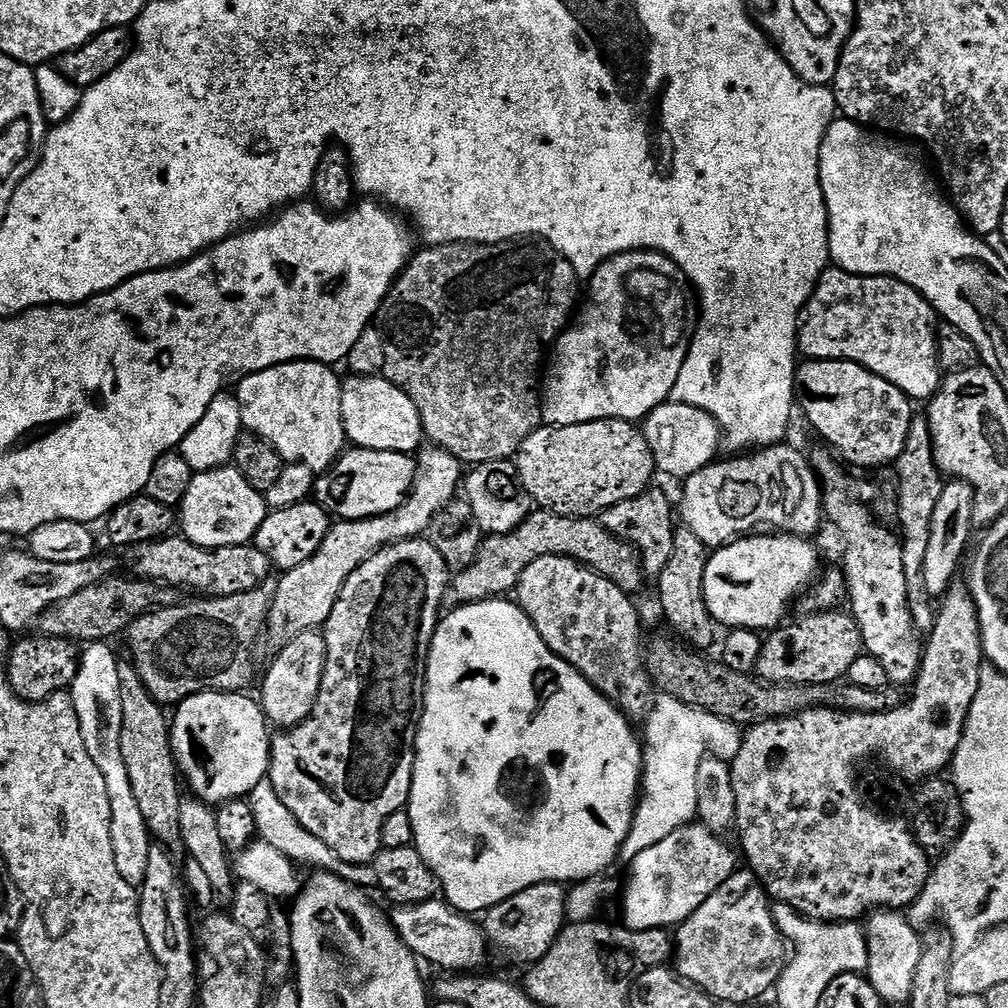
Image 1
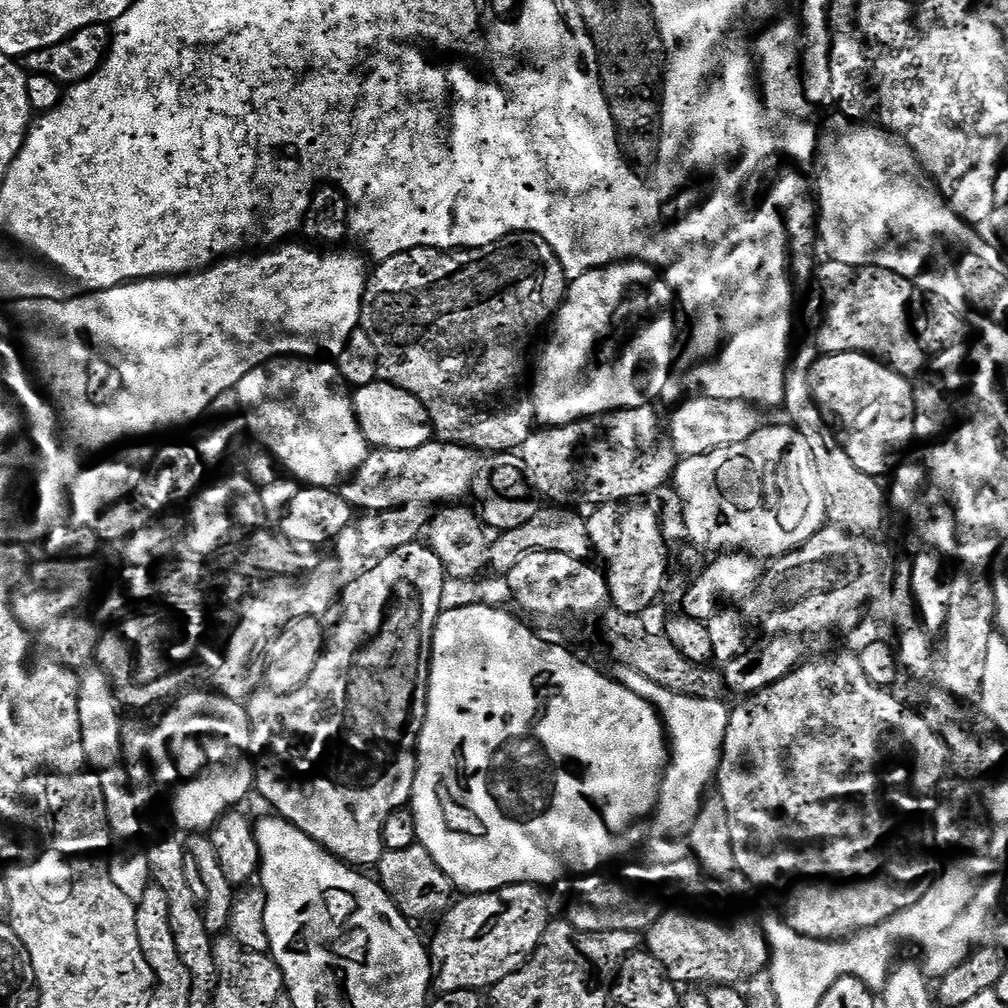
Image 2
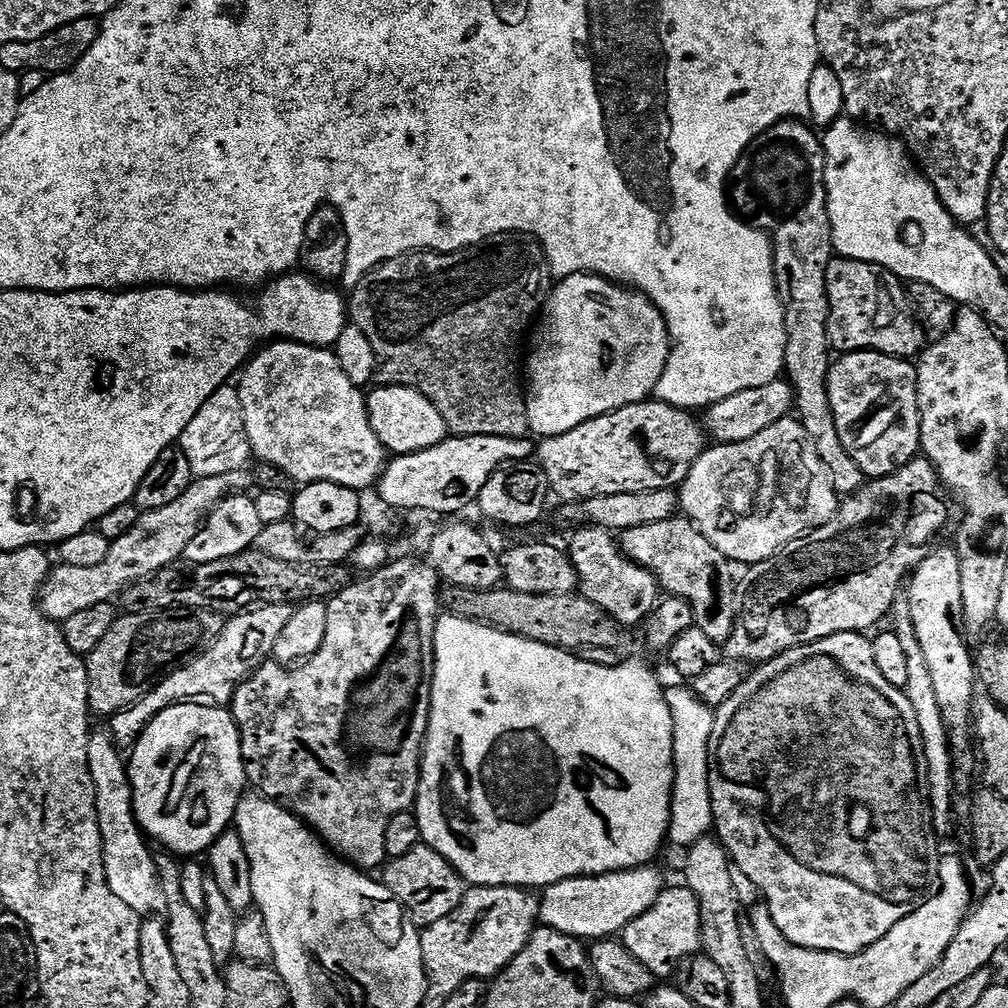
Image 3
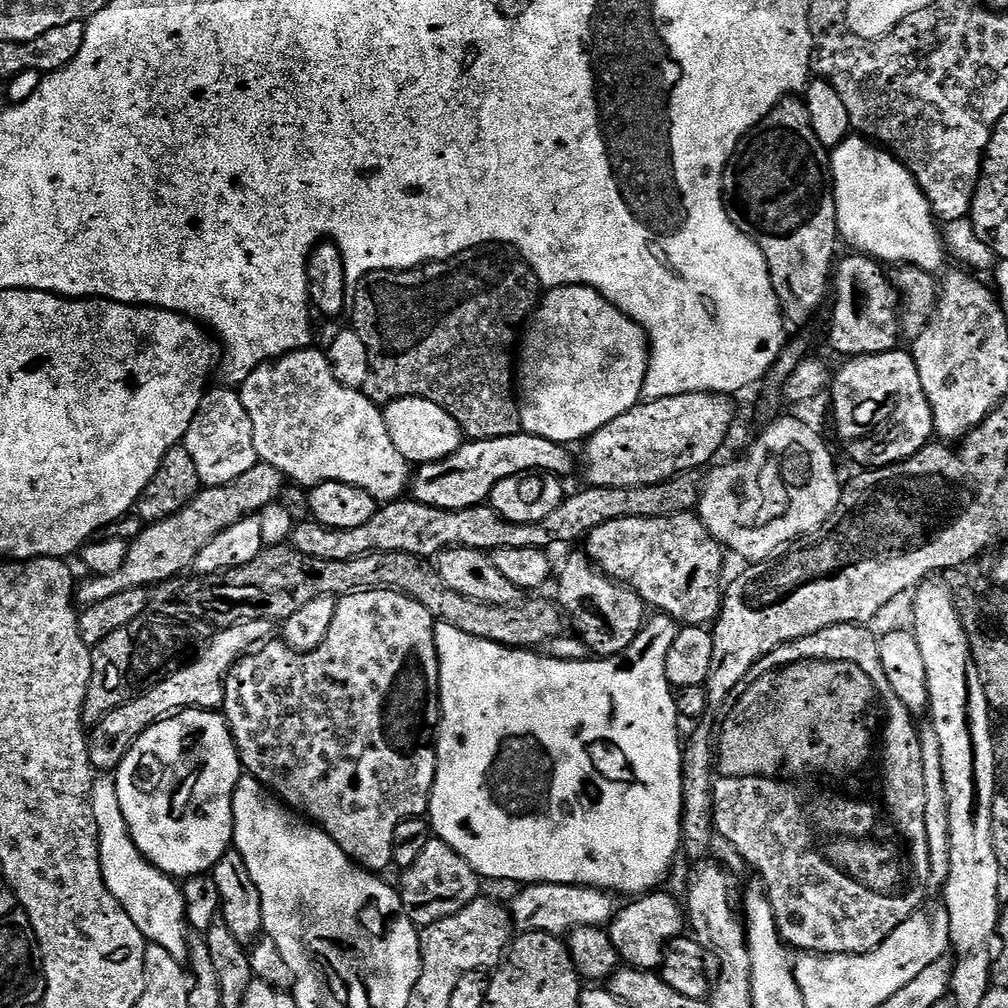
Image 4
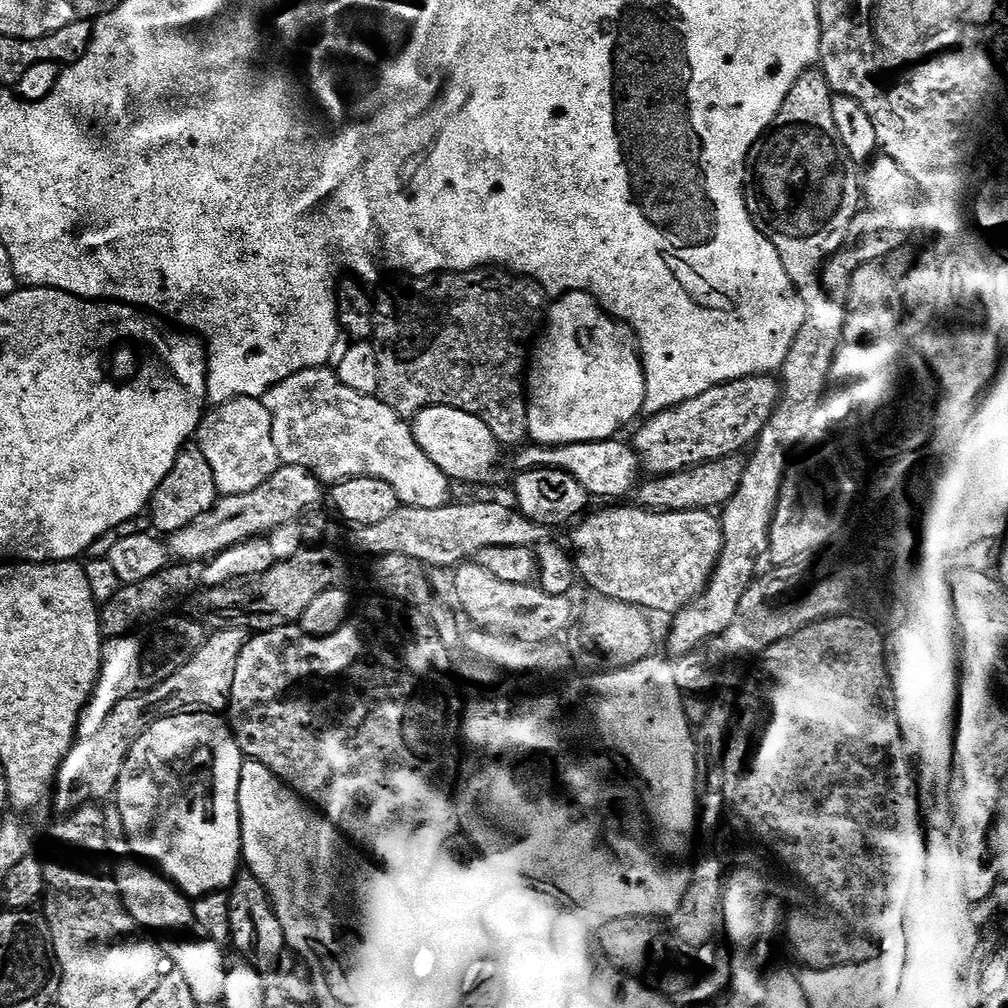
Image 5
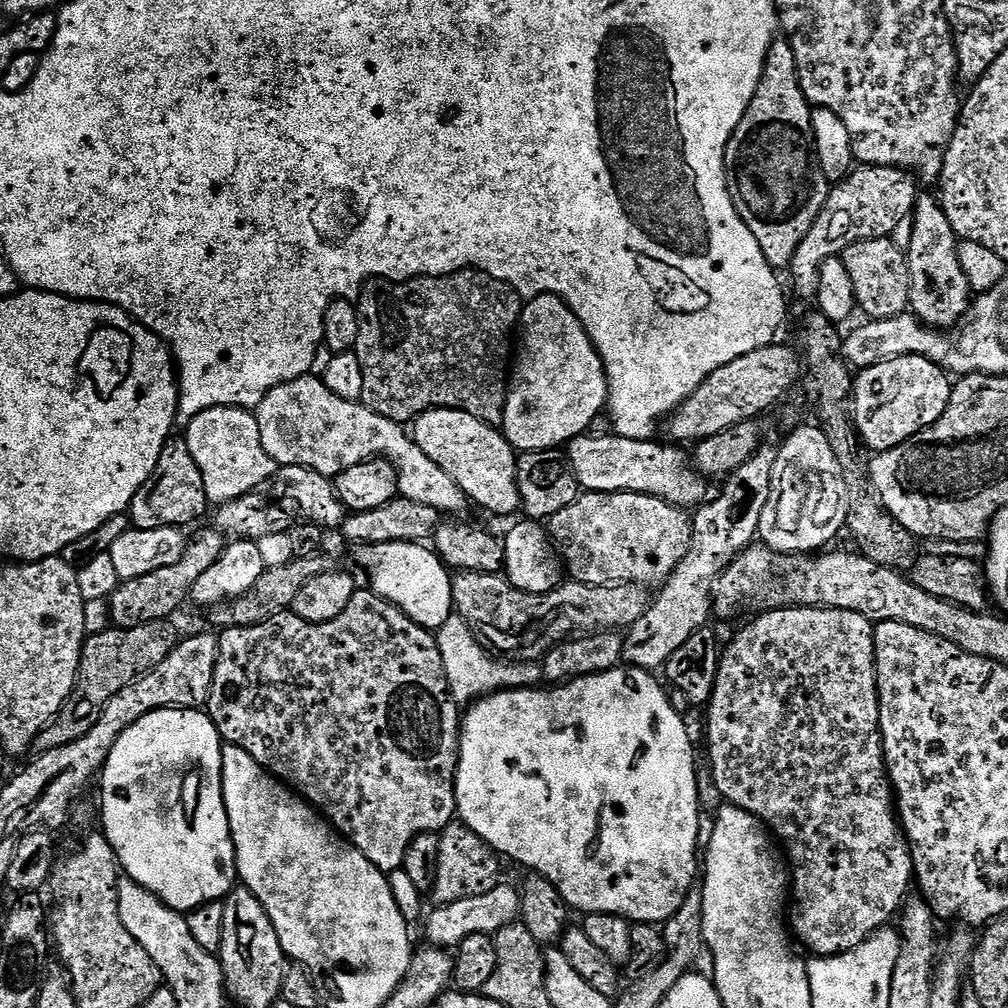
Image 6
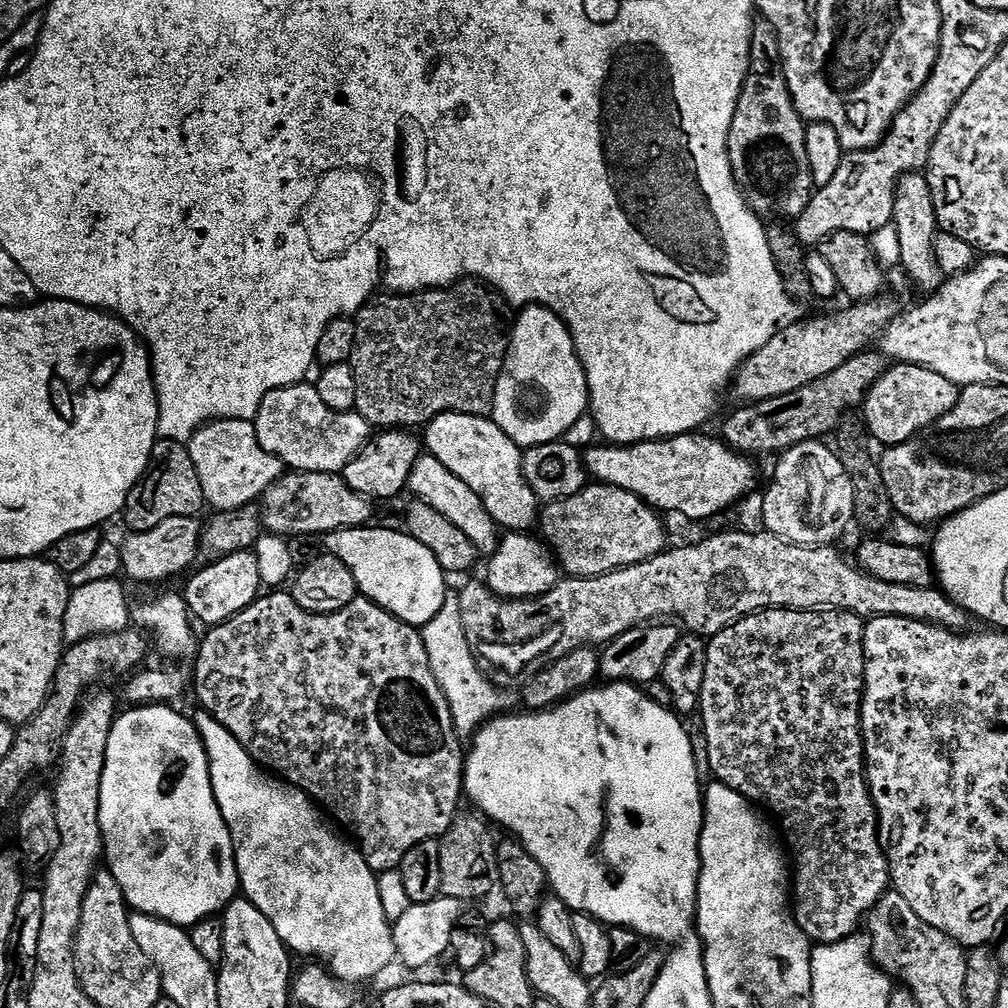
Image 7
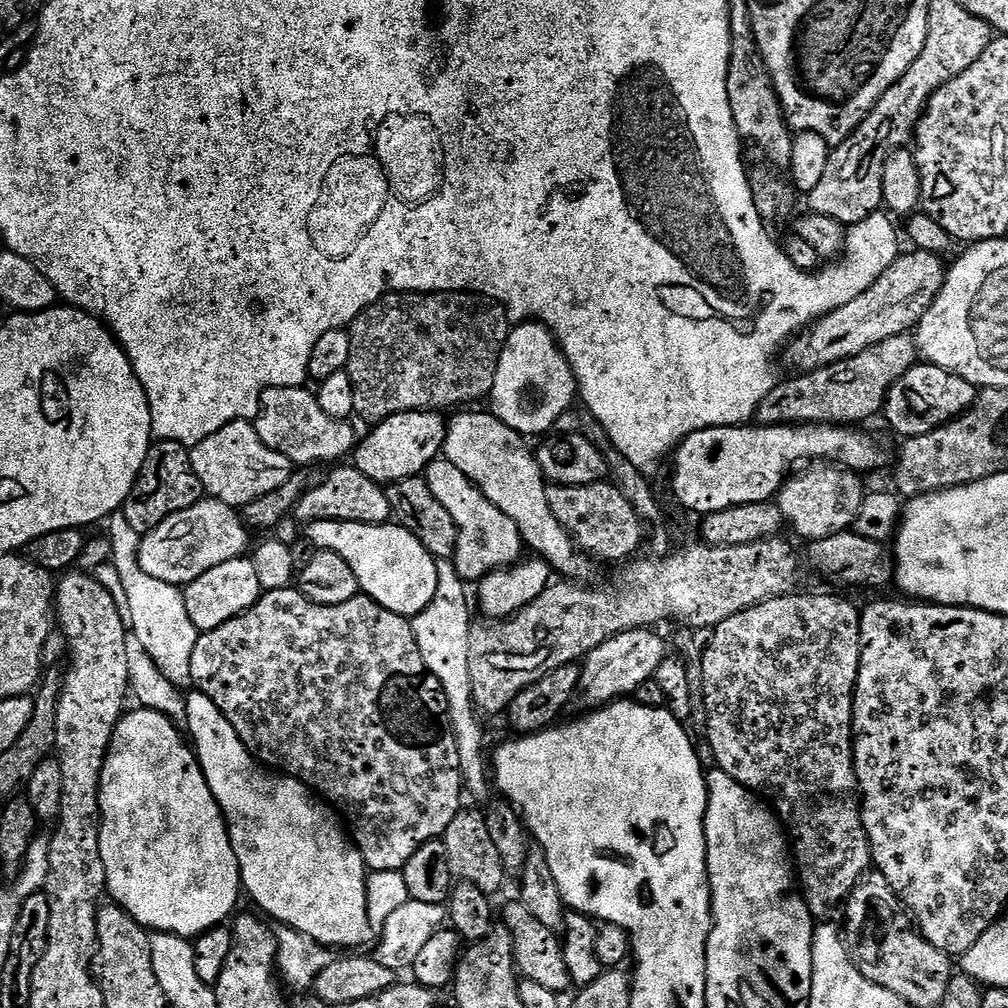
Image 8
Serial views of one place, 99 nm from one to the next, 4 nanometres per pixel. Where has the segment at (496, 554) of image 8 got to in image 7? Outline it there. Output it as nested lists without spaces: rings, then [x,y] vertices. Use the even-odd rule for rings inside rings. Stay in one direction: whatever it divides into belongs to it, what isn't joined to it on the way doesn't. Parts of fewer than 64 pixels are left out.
[[[427,454],[421,455],[408,479],[407,491],[413,492],[411,495],[415,499],[434,506],[438,514],[446,514],[446,518],[450,518],[450,522],[454,522],[454,526],[458,526],[458,530],[462,530],[462,534],[466,534],[466,538],[474,542],[477,553],[491,554],[496,551],[498,525],[492,521],[492,516],[486,510],[482,498],[478,498],[478,494],[474,494],[474,490],[470,490],[470,486],[462,482],[462,478],[446,470],[446,466],[438,462],[438,458]]]

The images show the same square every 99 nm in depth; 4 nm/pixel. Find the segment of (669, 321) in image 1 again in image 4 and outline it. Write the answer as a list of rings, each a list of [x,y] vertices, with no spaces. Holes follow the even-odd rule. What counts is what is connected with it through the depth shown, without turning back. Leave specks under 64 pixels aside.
[[[581,284],[547,289],[522,329],[518,348],[520,426],[531,436],[572,446],[575,440],[587,441],[602,426],[641,403],[648,369],[648,337],[598,290]]]

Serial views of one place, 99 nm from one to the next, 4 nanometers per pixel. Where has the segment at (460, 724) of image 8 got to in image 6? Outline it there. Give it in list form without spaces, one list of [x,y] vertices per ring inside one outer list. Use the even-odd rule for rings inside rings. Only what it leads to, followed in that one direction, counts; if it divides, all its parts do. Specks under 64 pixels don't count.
[[[453,614],[435,633],[436,645],[442,654],[444,676],[448,679],[448,694],[453,701],[475,701],[493,692],[506,692],[510,688],[535,688],[541,683],[540,664],[503,664],[481,641],[460,615]]]

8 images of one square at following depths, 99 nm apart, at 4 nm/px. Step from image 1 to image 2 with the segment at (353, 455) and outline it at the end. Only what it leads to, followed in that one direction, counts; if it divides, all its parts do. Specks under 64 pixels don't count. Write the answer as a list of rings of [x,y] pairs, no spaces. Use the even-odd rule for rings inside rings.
[[[429,442],[418,450],[372,450],[366,462],[343,485],[344,501],[353,510],[377,514],[404,505],[452,506],[472,488],[480,472],[481,457],[471,448],[457,444]]]

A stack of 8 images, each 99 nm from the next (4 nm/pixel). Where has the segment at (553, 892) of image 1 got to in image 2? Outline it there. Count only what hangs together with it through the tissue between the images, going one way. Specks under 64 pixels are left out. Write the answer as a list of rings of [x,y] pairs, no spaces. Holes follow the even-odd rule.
[[[508,884],[504,888],[499,888],[493,892],[473,892],[471,894],[464,894],[453,903],[452,907],[444,913],[442,919],[439,921],[440,929],[436,932],[436,937],[433,938],[432,944],[430,940],[430,955],[432,958],[432,966],[434,969],[434,988],[437,993],[449,992],[450,990],[462,990],[463,988],[470,988],[473,986],[491,986],[502,982],[502,978],[506,978],[506,974],[514,974],[514,970],[518,970],[528,961],[530,954],[534,954],[534,950],[538,946],[538,942],[542,942],[542,934],[546,934],[548,925],[553,919],[554,913],[548,909],[548,896],[543,887],[535,884]]]

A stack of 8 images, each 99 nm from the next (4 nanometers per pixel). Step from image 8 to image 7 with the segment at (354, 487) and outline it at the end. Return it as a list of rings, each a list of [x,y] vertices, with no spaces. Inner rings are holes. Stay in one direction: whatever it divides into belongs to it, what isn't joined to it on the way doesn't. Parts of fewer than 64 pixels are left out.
[[[289,471],[264,491],[263,504],[264,508],[259,509],[263,527],[271,535],[285,538],[293,538],[292,536],[320,538],[343,528],[363,528],[373,523],[373,501],[350,490],[343,475],[335,472]]]

